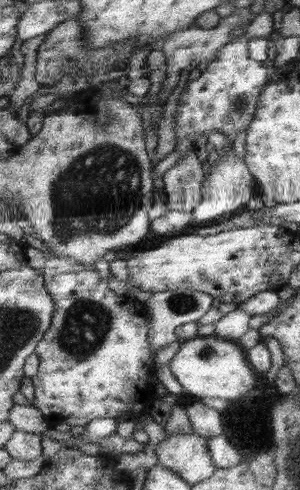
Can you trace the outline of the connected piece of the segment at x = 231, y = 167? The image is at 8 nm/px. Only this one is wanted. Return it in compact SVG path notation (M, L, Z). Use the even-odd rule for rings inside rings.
M227 138L228 152L226 157L220 157L217 164L206 175L203 185L203 202L192 212L193 224L205 226L205 224L216 224L229 216L233 216L245 209L249 200L255 194L256 178L253 176L244 158L241 160L235 155L232 141Z

